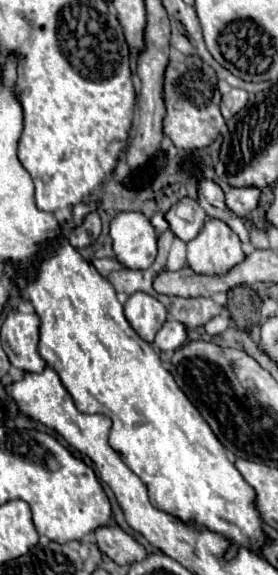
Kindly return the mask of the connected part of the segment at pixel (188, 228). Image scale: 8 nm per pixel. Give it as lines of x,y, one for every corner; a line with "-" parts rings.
184,197
176,205
170,207
170,211
166,213
166,221
170,223
170,229
174,231
174,235
178,239
182,239
182,241
188,243
204,227
206,211
200,209
200,205
196,203
196,199

